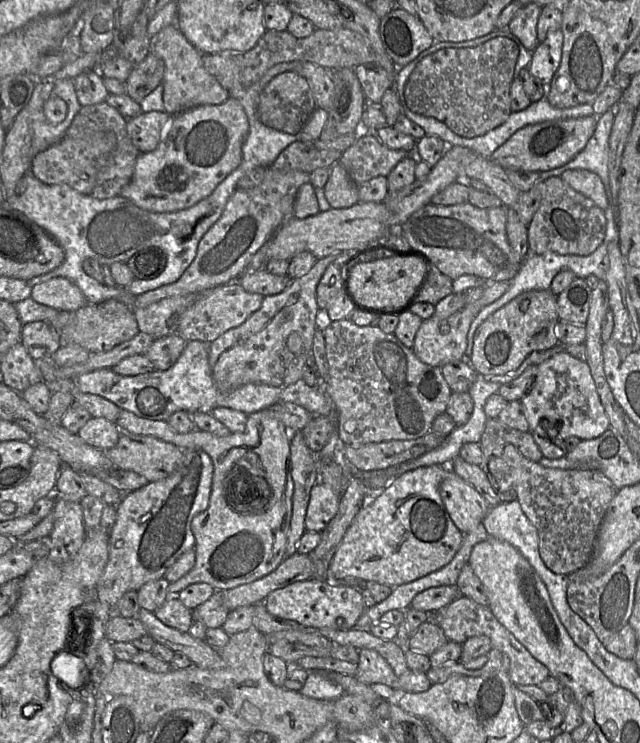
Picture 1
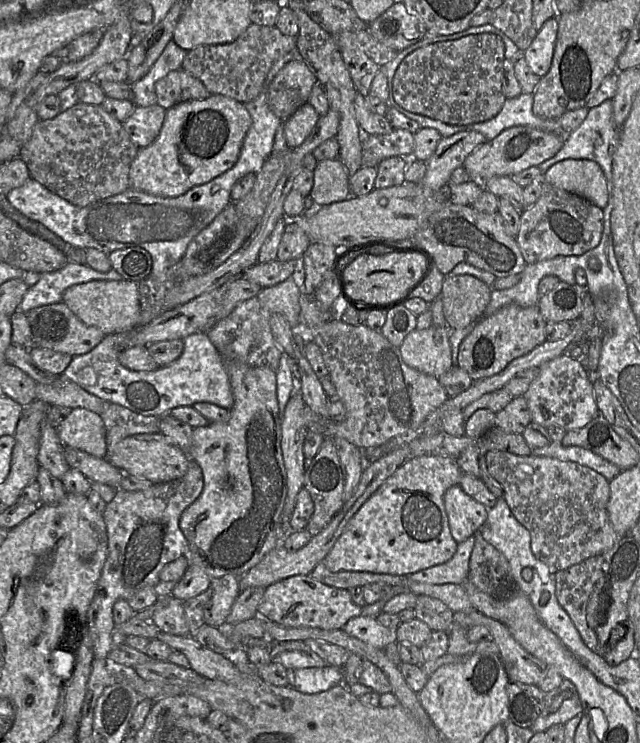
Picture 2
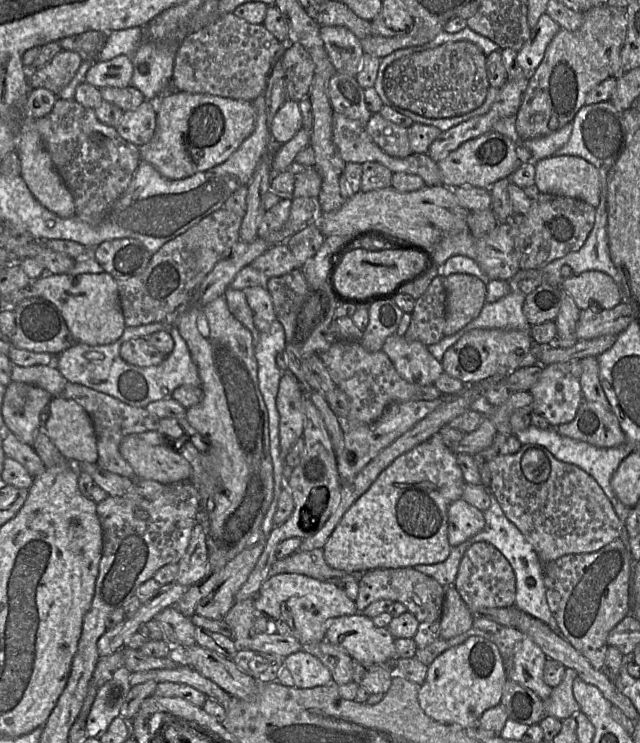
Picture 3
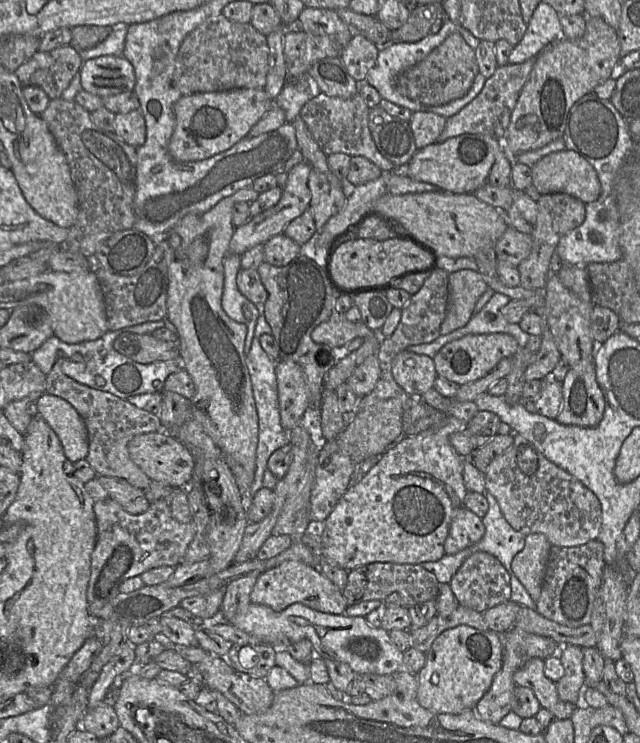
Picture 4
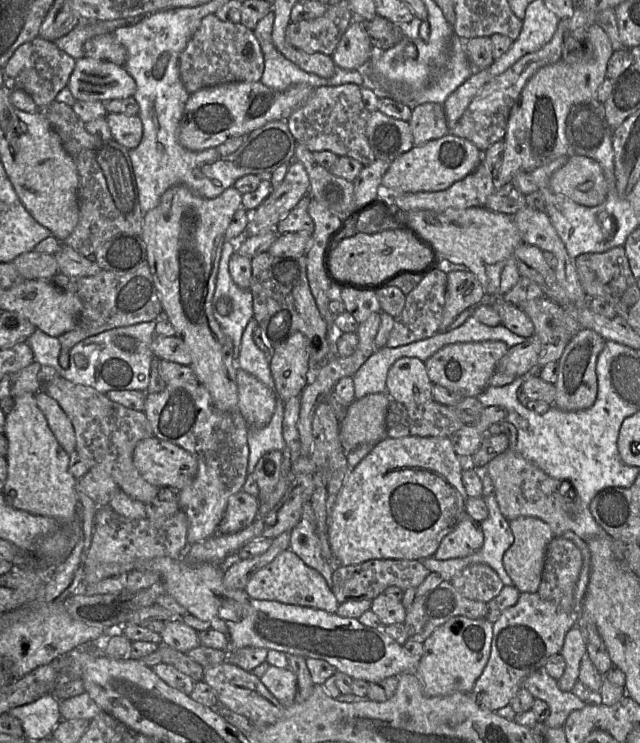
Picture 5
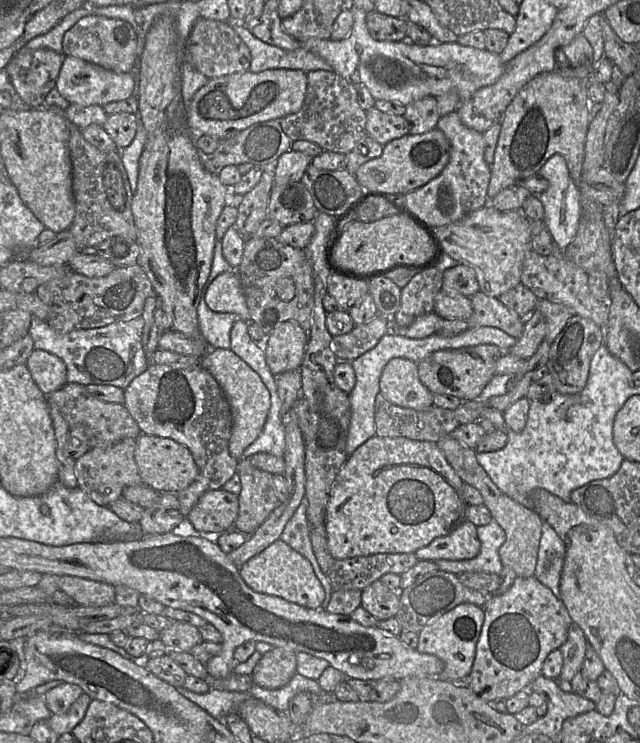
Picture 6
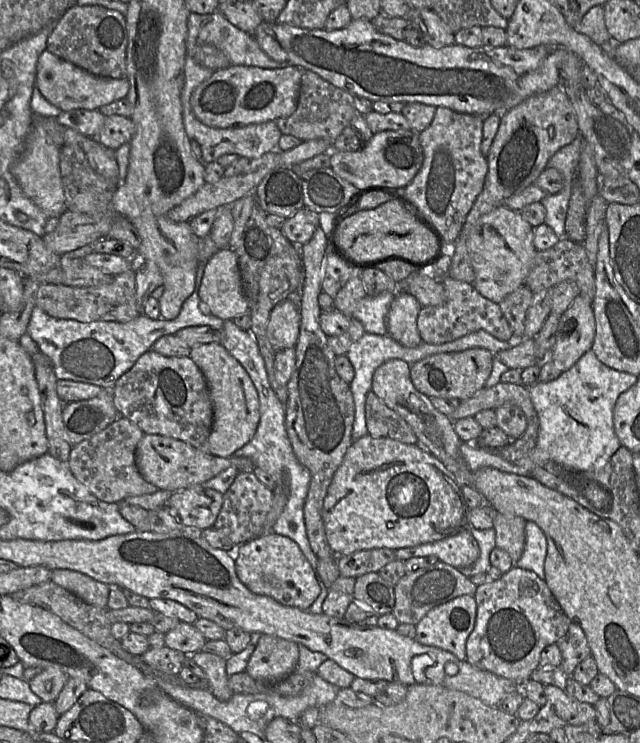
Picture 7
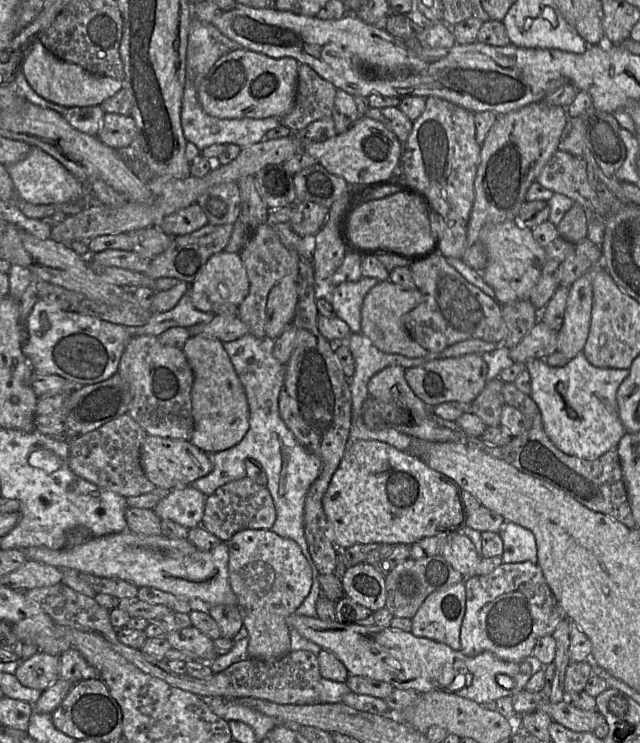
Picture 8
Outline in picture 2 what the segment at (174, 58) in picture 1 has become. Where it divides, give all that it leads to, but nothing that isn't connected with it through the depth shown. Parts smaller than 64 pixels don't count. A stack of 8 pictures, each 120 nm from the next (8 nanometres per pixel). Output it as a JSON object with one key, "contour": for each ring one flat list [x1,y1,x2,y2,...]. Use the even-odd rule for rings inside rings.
{"contour":[[182,68,169,72,155,84,157,104,165,110,189,100,211,96,204,84]]}

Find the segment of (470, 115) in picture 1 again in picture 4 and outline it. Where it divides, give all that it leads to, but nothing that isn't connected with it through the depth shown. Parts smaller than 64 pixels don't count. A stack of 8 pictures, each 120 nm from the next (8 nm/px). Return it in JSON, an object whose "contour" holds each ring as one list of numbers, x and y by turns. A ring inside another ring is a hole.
{"contour":[[453,32,423,60,401,71,394,78,394,88,403,96,425,106,440,106,463,97,478,74,475,50,459,32]]}

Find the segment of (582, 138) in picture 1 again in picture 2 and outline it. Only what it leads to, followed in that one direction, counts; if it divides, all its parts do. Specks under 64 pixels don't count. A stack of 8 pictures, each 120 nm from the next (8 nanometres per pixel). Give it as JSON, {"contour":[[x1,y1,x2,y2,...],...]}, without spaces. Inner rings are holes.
{"contour":[[514,126,502,131,492,140,487,140,464,160,463,168,472,180,485,181,493,176,512,176,531,166,539,166,552,158,562,148,565,136,536,128]]}

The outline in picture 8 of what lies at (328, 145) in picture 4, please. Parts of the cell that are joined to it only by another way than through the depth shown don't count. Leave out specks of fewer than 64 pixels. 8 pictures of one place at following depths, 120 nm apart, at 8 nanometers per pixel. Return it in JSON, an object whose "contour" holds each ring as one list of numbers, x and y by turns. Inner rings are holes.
{"contour":[[299,63,297,73,298,88,294,108,280,118,280,124,292,132,299,132,316,120,331,118,337,90,306,64]]}

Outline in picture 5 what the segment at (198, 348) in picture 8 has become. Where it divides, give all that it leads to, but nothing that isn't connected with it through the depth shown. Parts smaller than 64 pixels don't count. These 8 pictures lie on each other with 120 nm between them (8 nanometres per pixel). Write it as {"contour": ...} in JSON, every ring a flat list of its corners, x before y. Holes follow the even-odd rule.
{"contour":[[242,368,237,369,238,411,249,429,265,427,276,407,276,394,259,379]]}

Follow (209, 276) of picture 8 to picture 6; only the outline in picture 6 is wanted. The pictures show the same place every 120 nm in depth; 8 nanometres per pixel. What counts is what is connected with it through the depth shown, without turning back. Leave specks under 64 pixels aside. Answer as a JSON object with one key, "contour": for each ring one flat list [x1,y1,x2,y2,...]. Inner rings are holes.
{"contour":[[235,269,219,274,204,295,206,305,217,313,233,313,239,320,250,320,246,299]]}

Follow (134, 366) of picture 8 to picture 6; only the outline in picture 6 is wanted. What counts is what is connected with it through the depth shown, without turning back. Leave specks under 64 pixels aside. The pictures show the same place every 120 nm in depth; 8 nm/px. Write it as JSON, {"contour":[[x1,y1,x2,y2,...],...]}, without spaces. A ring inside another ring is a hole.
{"contour":[[150,363,146,370,124,389,123,405,138,424,142,434,174,440,192,453,199,468,198,478,188,488,176,493,181,513,185,518,204,493,222,489,223,485,237,473,240,459,232,457,229,452,232,428,229,404,217,381,201,367,179,369]]}

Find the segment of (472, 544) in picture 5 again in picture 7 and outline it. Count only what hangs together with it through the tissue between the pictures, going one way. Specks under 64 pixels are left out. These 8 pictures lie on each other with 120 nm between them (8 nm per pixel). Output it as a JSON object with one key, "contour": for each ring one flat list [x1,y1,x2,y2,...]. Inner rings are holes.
{"contour":[[468,529,441,540,394,550,395,557,402,561,413,557,436,556,439,561,455,568,472,565,479,553,478,543]]}

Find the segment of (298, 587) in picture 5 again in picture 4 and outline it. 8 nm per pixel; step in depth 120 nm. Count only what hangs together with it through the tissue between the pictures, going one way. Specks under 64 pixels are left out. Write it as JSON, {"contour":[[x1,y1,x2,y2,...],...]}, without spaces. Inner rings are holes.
{"contour":[[286,561,259,575,250,593,250,600,251,603,270,607,276,612,295,603,335,615,345,614,348,607,342,591,331,580,324,576,318,568,300,561]]}

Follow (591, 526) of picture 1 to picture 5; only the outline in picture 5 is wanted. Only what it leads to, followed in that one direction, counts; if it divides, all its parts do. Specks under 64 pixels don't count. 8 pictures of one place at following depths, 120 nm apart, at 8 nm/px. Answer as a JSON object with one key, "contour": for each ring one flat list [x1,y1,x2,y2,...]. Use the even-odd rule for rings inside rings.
{"contour":[[506,419,501,423,503,433,509,438,509,446,506,451,487,464,486,474,493,483,494,493,502,515,508,521,521,516,539,518,551,527,554,538,562,537,565,532,572,531,571,526,577,515,575,491,571,483,548,476,536,465,526,460,516,451,518,437,516,427]]}

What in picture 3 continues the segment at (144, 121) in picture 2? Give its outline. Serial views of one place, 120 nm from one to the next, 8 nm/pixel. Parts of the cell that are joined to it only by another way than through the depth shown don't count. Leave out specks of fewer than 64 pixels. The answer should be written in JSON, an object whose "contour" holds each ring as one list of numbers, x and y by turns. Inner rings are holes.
{"contour":[[145,100,137,108,124,111,116,130,123,139,141,147,154,136,156,122,155,101]]}

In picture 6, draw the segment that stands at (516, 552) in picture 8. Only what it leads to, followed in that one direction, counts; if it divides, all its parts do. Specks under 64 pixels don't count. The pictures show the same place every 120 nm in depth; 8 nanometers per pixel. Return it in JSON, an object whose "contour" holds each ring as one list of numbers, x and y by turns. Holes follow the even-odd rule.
{"contour":[[543,521,534,577,558,598,565,552,562,539,547,522]]}

